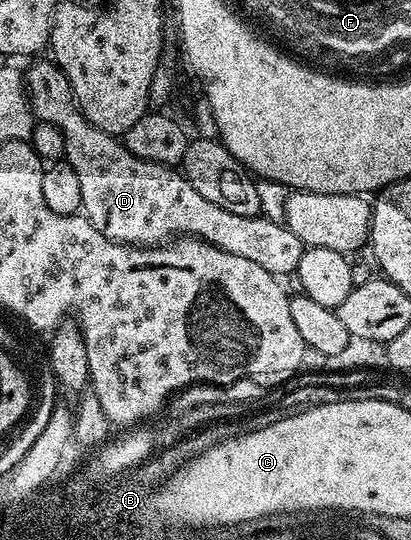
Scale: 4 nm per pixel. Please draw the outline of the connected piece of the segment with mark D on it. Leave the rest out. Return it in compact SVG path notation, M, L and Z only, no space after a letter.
M47 60L26 79L25 85L29 91L31 109L40 123L53 125L64 138L65 160L77 172L77 180L81 184L82 213L97 227L106 238L112 238L124 244L143 244L147 234L159 234L162 230L184 230L187 235L196 239L211 242L227 252L237 256L245 256L245 260L253 260L253 264L261 264L265 272L276 276L294 275L301 264L304 244L282 221L270 222L267 216L257 218L242 218L233 216L225 208L205 200L187 183L178 169L160 162L150 162L133 155L126 149L124 143L114 134L101 132L79 109L71 92L69 80L54 61Z

